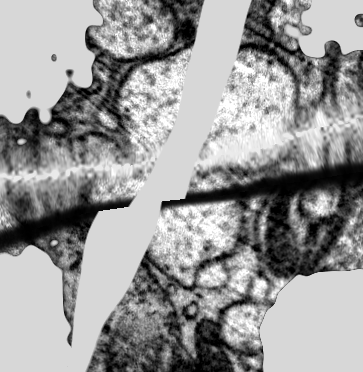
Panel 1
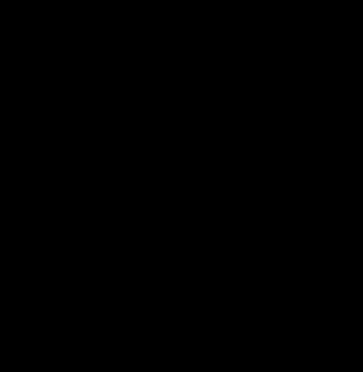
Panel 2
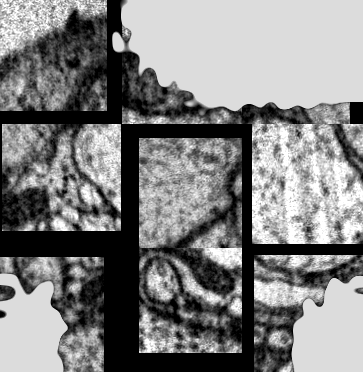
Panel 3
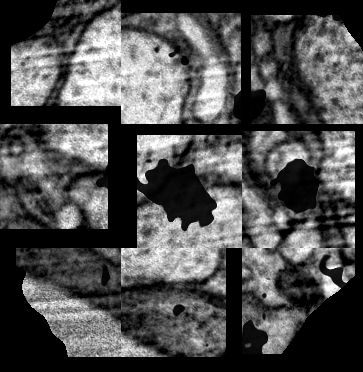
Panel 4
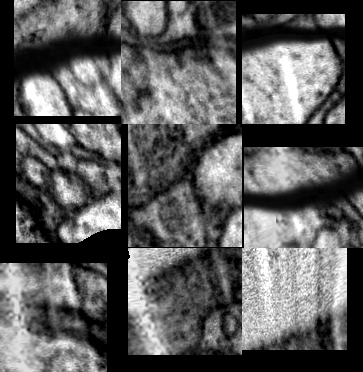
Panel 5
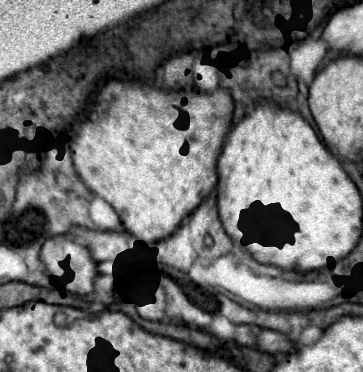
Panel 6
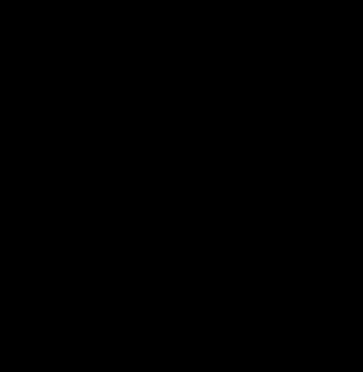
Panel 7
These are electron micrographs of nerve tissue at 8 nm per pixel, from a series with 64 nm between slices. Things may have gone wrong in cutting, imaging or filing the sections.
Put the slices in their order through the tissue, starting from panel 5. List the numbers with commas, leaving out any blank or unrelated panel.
5, 1, 3, 6, 4

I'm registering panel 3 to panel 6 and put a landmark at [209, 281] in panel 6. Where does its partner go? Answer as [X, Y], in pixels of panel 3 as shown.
[224, 261]

